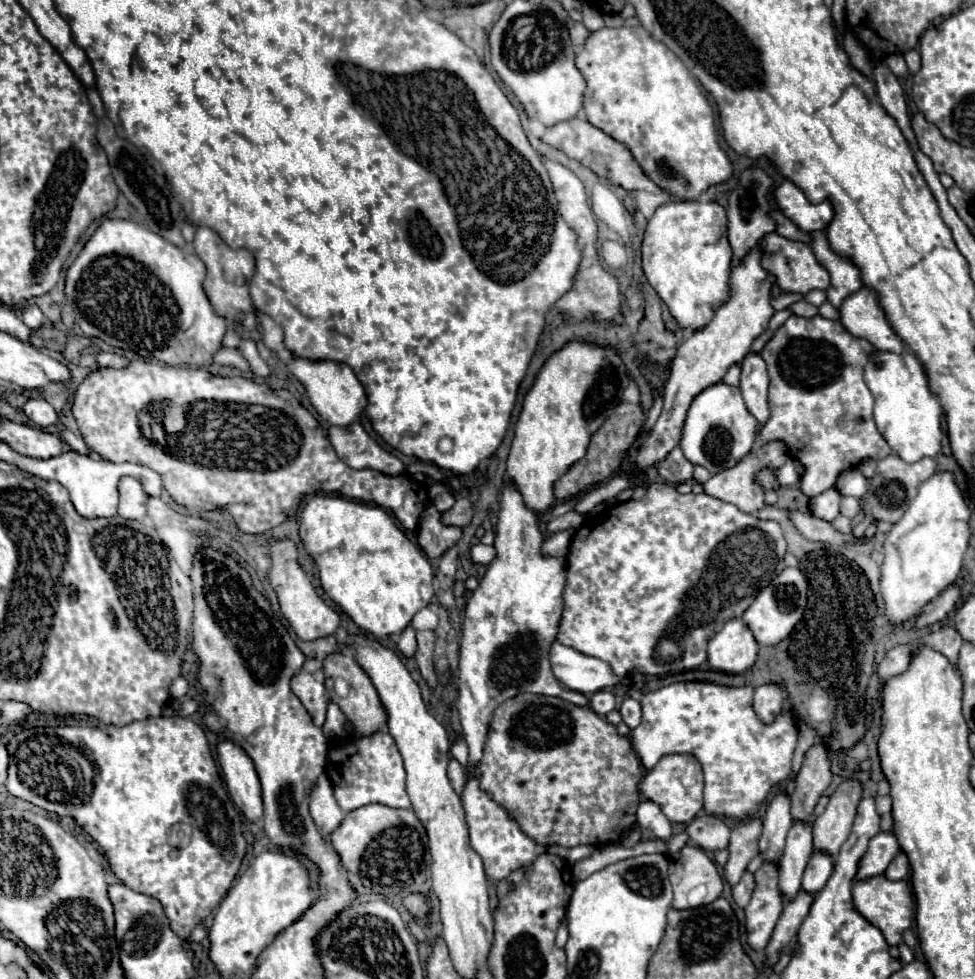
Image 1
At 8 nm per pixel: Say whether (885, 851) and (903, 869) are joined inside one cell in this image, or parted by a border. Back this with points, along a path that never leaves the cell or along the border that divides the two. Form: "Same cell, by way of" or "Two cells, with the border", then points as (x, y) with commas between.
Two cells, with the border (884, 875), (885, 870), (889, 867), (889, 864), (893, 861), (893, 858), (895, 858), (895, 856), (900, 851)

